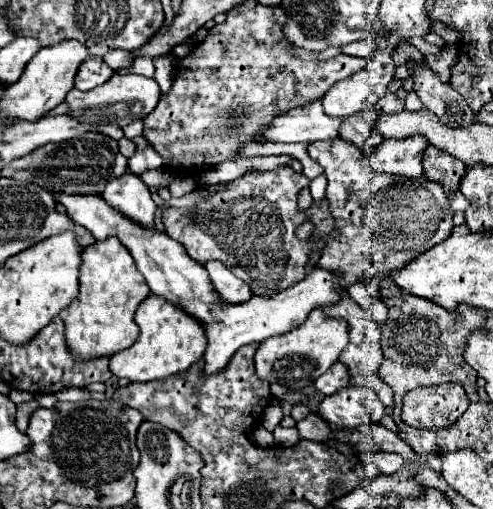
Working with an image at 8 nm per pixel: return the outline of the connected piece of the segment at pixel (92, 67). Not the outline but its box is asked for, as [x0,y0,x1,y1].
[74,57,114,91]

